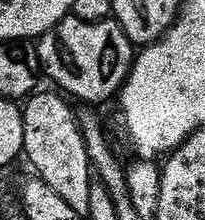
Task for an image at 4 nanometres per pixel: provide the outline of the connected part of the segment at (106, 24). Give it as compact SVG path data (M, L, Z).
M67 16L56 23L47 34L37 39L41 73L55 82L57 89L71 99L79 98L82 104L106 102L117 95L134 67L136 47L122 31L117 21L85 22Z

